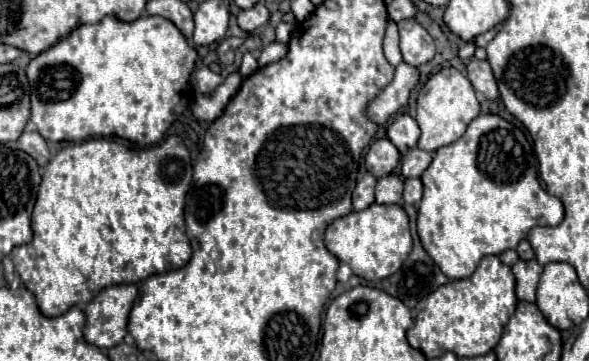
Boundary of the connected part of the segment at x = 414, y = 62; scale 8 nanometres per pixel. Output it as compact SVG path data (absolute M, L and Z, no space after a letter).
M402 19L398 23L398 31L400 31L402 59L408 65L420 67L434 57L434 53L436 53L434 39L420 23L416 23L414 19Z

